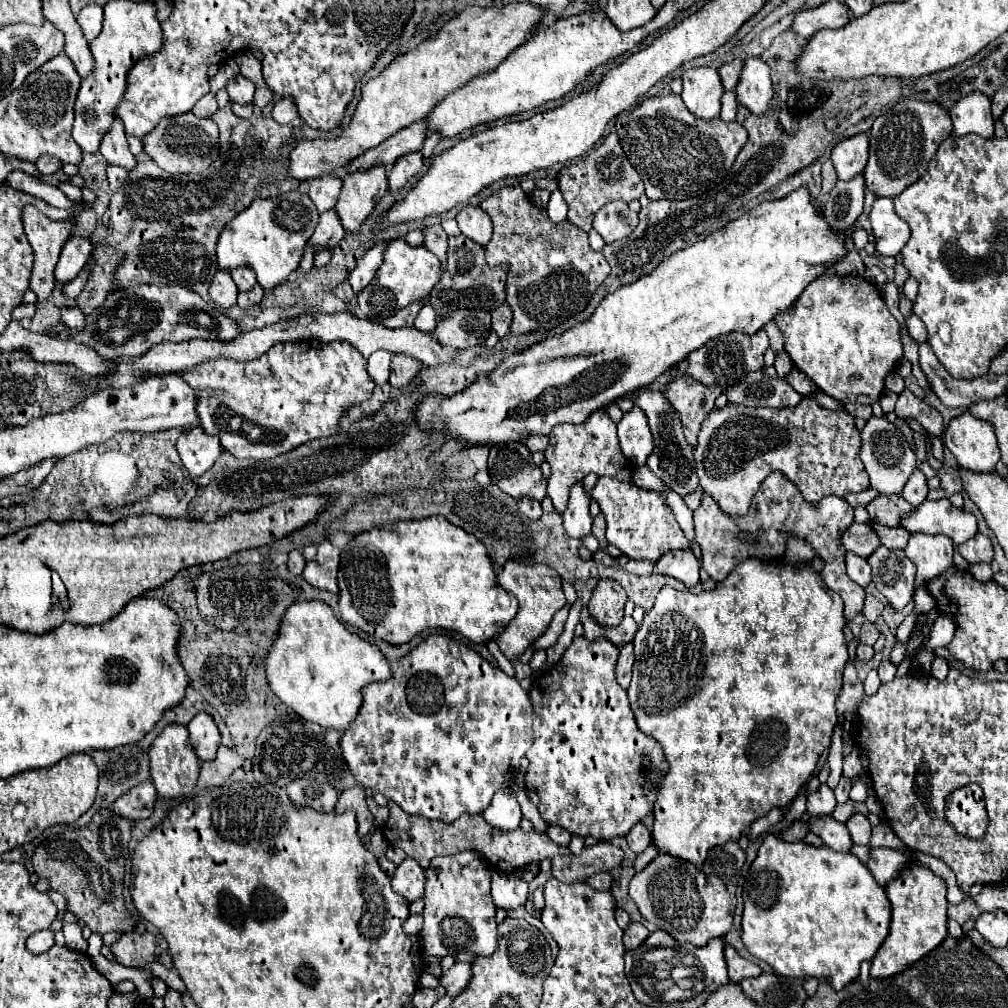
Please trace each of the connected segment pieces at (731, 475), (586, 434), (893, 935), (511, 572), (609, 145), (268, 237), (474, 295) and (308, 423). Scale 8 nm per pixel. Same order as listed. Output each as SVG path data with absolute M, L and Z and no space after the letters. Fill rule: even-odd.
M804 397L800 405L788 409L758 407L750 411L750 407L742 405L712 409L712 413L708 413L708 417L704 419L704 425L700 427L698 445L694 447L694 461L700 489L706 495L712 495L712 499L726 515L742 517L744 513L748 513L750 501L760 483L772 471L784 473L810 503L816 503L826 495L846 497L848 493L868 489L870 481L864 473L864 467L860 465L858 453L860 431L854 425L854 417L846 409L830 411L820 407L818 401ZM746 423L754 427L748 429ZM778 427L782 427L784 431L782 441L788 441L782 447ZM798 431L802 439L798 437Z
M606 411L592 413L592 417L588 417L588 421L580 425L572 425L572 423L556 425L548 437L550 437L550 445L544 451L546 461L552 467L552 475L548 479L548 495L558 513L562 513L564 507L568 505L568 489L580 479L584 479L588 473L596 473L600 477L608 475L620 481L632 479L632 465L626 461L618 445L616 423L606 415Z
M920 863L910 865L894 881L890 881L886 893L892 903L892 923L886 941L872 959L872 979L886 979L896 973L902 973L908 965L920 961L924 953L930 953L932 949L936 949L936 945L942 945L942 941L948 937L946 883L936 877L928 867Z
M508 561L504 569L498 573L498 583L518 597L520 609L518 615L512 619L512 623L504 629L504 633L496 637L496 643L510 661L518 661L518 657L526 651L526 647L530 647L546 631L546 627L552 621L552 615L566 605L566 597L562 593L562 579L548 565L526 565L518 561Z
M614 129L604 137L600 145L588 151L586 157L564 165L558 173L558 185L564 195L564 201L568 203L568 221L584 231L592 229L594 213L602 209L606 203L616 201L616 199L630 203L632 199L638 199L644 193L642 179L638 171L628 163Z
M288 191L272 199L256 199L244 213L238 213L220 233L216 245L216 261L220 269L250 267L264 289L274 289L296 271L306 241L318 225L318 209L308 195Z
M464 235L450 237L448 243L450 249L444 275L430 293L430 305L434 307L436 317L444 319L456 309L484 309L484 311L498 309L506 301L504 277L508 275L508 269L504 269L504 265L488 267L484 259L484 247L476 245L472 239Z
M298 341L296 345L272 345L272 349L268 353L264 353L264 357L256 357L256 361L244 361L244 363L238 363L238 361L232 361L232 359L212 359L212 361L204 361L192 369L184 369L184 371L178 371L176 375L184 377L184 381L196 389L196 415L200 419L200 427L204 433L208 435L216 435L220 439L220 445L224 451L232 453L234 457L238 459L258 459L258 461L264 461L264 459L272 459L272 457L278 457L278 455L284 455L312 439L322 439L322 437L330 437L336 433L338 429L338 421L344 417L344 413L356 405L360 405L362 401L366 401L370 395L372 395L372 389L374 389L374 381L370 379L368 371L366 371L366 359L362 357L362 353L354 347L354 345L348 345L348 341L330 341L328 345L320 345L320 341Z

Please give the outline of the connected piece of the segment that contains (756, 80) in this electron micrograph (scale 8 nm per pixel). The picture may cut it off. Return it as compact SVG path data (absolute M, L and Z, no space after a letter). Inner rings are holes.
M746 57L736 93L738 93L738 103L744 105L754 115L768 113L774 97L770 67L758 57Z

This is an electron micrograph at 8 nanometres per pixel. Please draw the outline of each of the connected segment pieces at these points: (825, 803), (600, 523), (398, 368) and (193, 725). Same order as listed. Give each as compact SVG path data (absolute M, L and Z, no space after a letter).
M820 785L818 791L808 795L808 813L812 817L824 817L830 815L836 807L836 799L834 799L834 791L828 785Z
M598 515L598 517L594 519L592 533L594 533L594 537L598 539L598 543L600 543L600 547L602 547L602 549L606 549L606 545L608 545L604 531L606 531L606 521L604 521L604 517L602 517L602 515Z
M394 355L392 357L392 365L390 365L390 385L392 387L408 385L416 377L416 373L420 369L422 369L420 361L412 361L412 357Z
M200 711L188 723L188 731L190 731L190 745L196 751L198 759L212 761L216 757L216 751L220 745L220 733L218 733L214 719L208 713Z

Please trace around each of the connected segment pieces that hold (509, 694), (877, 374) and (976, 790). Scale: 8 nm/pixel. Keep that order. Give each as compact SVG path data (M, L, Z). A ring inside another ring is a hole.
M446 635L426 637L426 641L422 641L414 651L410 651L404 659L400 659L392 665L392 673L394 673L392 679L388 679L384 683L378 681L378 683L364 687L362 709L360 709L358 717L352 721L350 729L344 731L340 747L342 747L342 755L346 759L352 775L356 777L356 781L360 785L396 801L408 815L420 815L426 819L438 819L444 823L452 823L462 813L482 813L498 789L510 787L514 783L514 777L520 769L520 759L524 757L526 749L532 745L534 711L532 711L532 701L530 701L528 691L524 691L514 677L508 677L504 671L500 671L498 667L494 667L486 659L482 659L474 649L470 649L462 641L456 641L456 639L446 637Z
M822 275L804 289L804 293L794 303L792 311L778 313L774 321L784 337L784 349L790 355L796 369L806 373L818 385L820 391L824 391L826 395L834 399L872 405L876 399L880 399L884 391L886 375L894 371L896 363L904 355L902 339L900 339L900 325L890 315L886 301L882 299L878 287L874 287L864 277Z
M966 785L962 789L956 789L946 799L946 817L958 833L976 839L982 837L988 827L982 789L978 785Z

